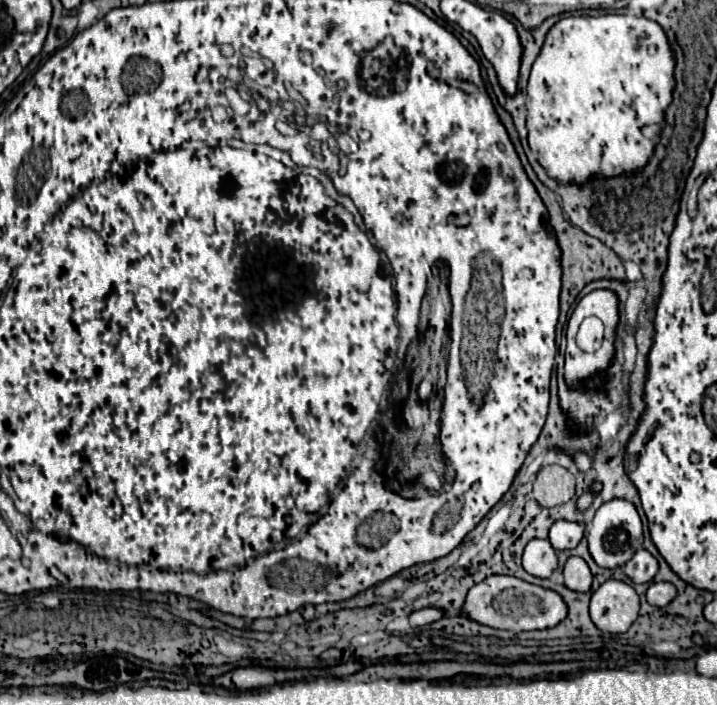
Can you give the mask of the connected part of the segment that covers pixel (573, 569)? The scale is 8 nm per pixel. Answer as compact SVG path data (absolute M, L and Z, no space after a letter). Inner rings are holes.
M570 557L564 565L564 585L572 591L586 593L592 587L592 573L584 559Z

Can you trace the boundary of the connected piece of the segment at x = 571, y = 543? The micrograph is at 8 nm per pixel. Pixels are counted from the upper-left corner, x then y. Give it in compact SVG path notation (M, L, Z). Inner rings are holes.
M556 521L550 527L548 541L556 551L564 549L574 549L584 535L584 525L580 523L570 523L570 521Z

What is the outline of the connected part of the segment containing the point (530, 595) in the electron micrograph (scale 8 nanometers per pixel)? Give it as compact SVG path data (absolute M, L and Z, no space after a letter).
M490 575L482 583L474 585L466 597L462 613L482 625L494 629L512 629L512 631L532 631L548 629L558 625L566 617L566 605L558 593L530 585L522 579L510 575Z

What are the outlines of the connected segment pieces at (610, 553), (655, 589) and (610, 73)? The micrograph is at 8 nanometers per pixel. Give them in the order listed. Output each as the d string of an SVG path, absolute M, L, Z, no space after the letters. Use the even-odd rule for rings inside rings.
M624 499L604 503L596 511L596 515L588 527L588 551L590 551L592 559L596 561L596 565L604 567L604 569L616 569L616 567L622 567L624 563L628 563L632 559L632 555L638 549L642 549L642 543L644 543L642 519L640 519L636 507Z
M652 583L646 591L646 599L654 607L666 607L676 597L676 587L672 583Z
M574 15L574 17L562 17L546 35L544 45L532 65L530 71L530 81L526 87L526 103L528 103L528 121L526 121L526 129L528 132L528 145L532 149L532 153L536 155L538 163L546 169L548 177L552 177L554 181L562 183L562 185L584 185L588 183L592 177L618 177L624 173L638 173L642 171L652 153L654 147L658 143L658 139L648 139L642 129L648 123L654 121L664 121L664 111L668 109L668 105L672 103L672 91L676 87L676 79L674 79L674 67L676 67L676 55L668 43L668 37L664 33L664 29L650 19L644 17L628 17L628 15L600 15L600 17L586 17L586 15Z

